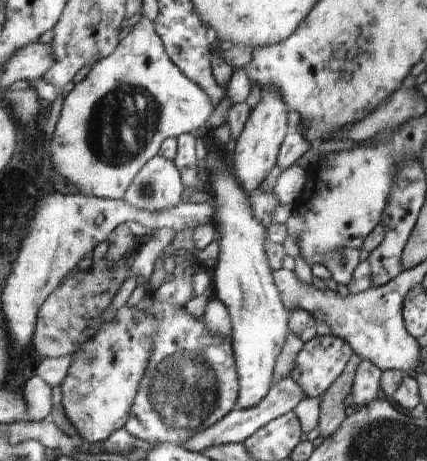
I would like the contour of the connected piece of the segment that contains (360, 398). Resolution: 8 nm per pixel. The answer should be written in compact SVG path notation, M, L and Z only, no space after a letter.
M363 360L356 371L351 388L354 408L362 408L372 403L378 395L380 388L380 367L376 367L372 361Z

